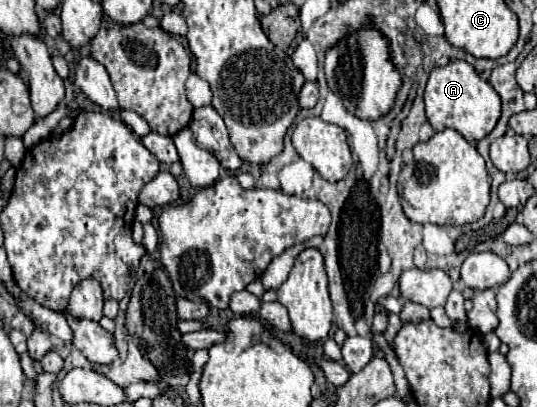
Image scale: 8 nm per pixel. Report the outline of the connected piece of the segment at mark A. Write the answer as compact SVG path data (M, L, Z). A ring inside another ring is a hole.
M451 61L445 67L435 67L425 87L427 121L435 131L445 127L457 129L465 139L479 141L495 127L501 115L501 97L497 91L479 77L479 73L467 61Z

